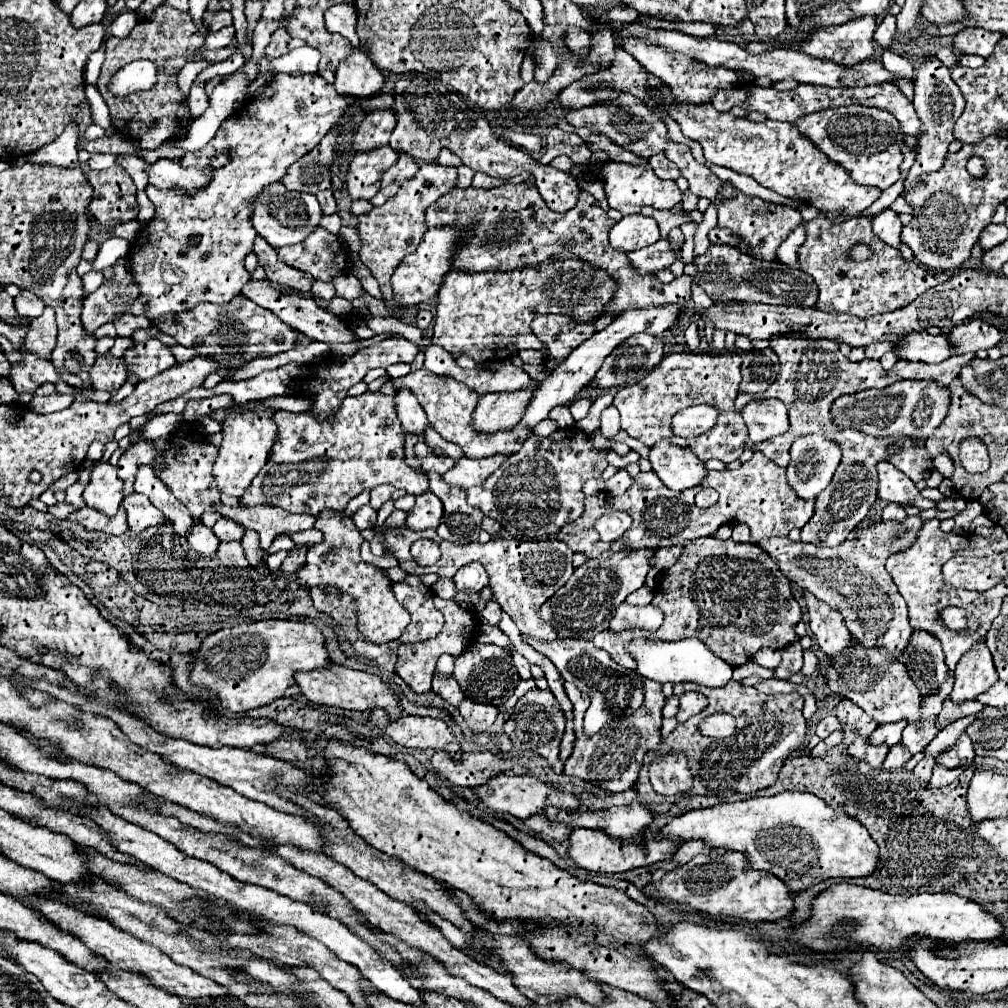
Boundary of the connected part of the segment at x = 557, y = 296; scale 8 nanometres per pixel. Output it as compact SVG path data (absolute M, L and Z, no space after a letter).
M569 258L559 260L551 264L539 264L533 268L523 270L511 270L511 272L461 272L451 270L445 274L441 288L437 292L437 304L435 304L435 316L433 316L433 342L441 348L445 348L453 358L459 358L461 354L471 356L479 366L493 364L493 362L505 362L511 356L517 356L519 350L535 348L543 350L539 346L539 338L531 334L531 320L539 314L551 314L551 312L567 312L569 316L577 318L593 318L597 312L607 304L611 294L615 292L615 282L603 274L603 270L595 270L587 266L587 262Z

